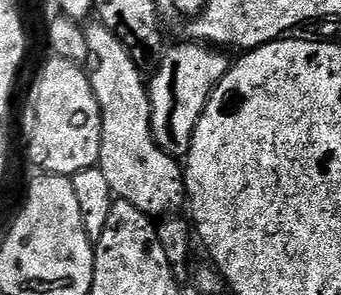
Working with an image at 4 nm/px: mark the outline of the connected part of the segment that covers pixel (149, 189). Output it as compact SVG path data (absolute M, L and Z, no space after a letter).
M87 24L85 31L90 61L94 65L94 69L89 70L90 82L96 95L96 103L100 103L102 116L97 168L104 171L108 187L112 187L117 200L132 203L132 207L149 213L154 219L173 214L181 205L183 208L186 197L184 169L175 158L169 157L158 146L152 135L147 78L132 59L128 47L120 43L118 36L107 25L93 24Z

